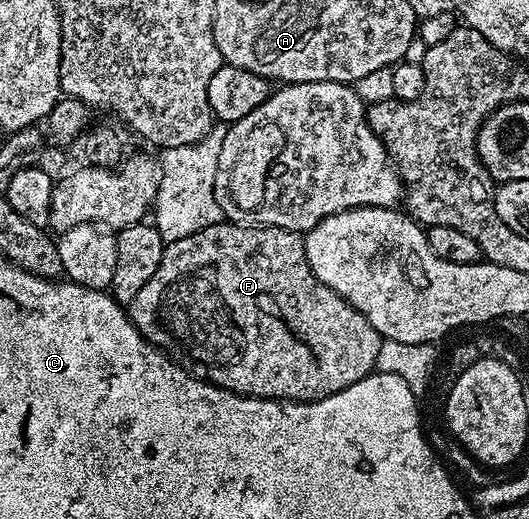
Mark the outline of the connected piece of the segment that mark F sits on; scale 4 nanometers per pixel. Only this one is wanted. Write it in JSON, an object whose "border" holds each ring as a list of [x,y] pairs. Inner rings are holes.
{"border":[[[220,222],[217,224],[210,224],[208,228],[204,228],[203,231],[198,232],[195,236],[190,236],[189,238],[181,238],[180,240],[168,243],[163,250],[163,257],[161,258],[161,267],[165,268],[167,272],[173,272],[173,278],[179,274],[179,272],[183,272],[183,270],[189,270],[187,274],[185,274],[185,278],[183,278],[183,289],[191,290],[196,286],[200,286],[203,288],[206,295],[213,296],[215,300],[219,300],[219,304],[223,304],[223,312],[227,312],[227,320],[231,320],[231,324],[223,324],[223,328],[235,328],[235,332],[239,332],[239,346],[243,348],[243,356],[245,356],[245,352],[251,348],[251,350],[255,350],[257,346],[259,348],[269,348],[271,350],[271,356],[273,356],[273,352],[275,352],[275,356],[291,356],[291,344],[313,344],[313,356],[305,356],[305,362],[309,362],[309,366],[307,366],[307,370],[309,370],[309,380],[307,380],[307,370],[305,370],[305,378],[303,378],[303,372],[299,372],[297,370],[297,374],[301,374],[301,378],[295,382],[295,370],[279,370],[279,372],[275,372],[273,368],[269,368],[267,364],[263,366],[263,364],[259,364],[257,360],[249,360],[249,358],[245,358],[247,362],[239,361],[237,366],[229,366],[229,370],[223,370],[223,372],[217,372],[217,374],[213,374],[213,376],[209,377],[207,380],[207,350],[211,350],[211,344],[219,344],[219,340],[215,340],[215,332],[211,332],[211,324],[171,324],[171,302],[169,300],[162,300],[161,305],[158,308],[157,320],[161,325],[162,331],[167,334],[167,344],[172,348],[173,351],[179,352],[179,357],[177,357],[178,363],[180,365],[186,366],[191,375],[201,379],[206,380],[208,384],[217,384],[221,388],[230,388],[234,390],[234,388],[239,385],[239,383],[245,384],[247,382],[247,370],[249,370],[249,384],[251,384],[251,388],[249,388],[249,396],[256,396],[258,400],[282,400],[284,402],[306,402],[309,400],[319,400],[322,396],[338,396],[341,390],[345,390],[350,384],[355,384],[359,380],[364,380],[367,376],[370,376],[373,369],[376,367],[377,361],[380,359],[380,345],[381,345],[381,337],[378,332],[376,332],[374,326],[362,316],[355,307],[353,307],[350,302],[345,299],[343,296],[338,296],[332,288],[329,286],[325,286],[322,284],[318,278],[316,278],[313,270],[309,266],[309,262],[307,261],[307,255],[305,254],[305,246],[303,245],[304,237],[297,232],[290,232],[289,230],[285,230],[284,228],[265,228],[262,226],[248,226],[245,224],[237,224],[234,222]]]}

